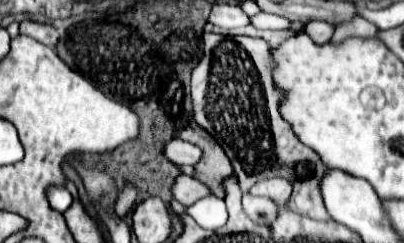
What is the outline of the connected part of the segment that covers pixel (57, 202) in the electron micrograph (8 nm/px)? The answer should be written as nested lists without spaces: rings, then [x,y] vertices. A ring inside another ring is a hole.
[[[52,188],[52,190],[48,190],[48,202],[54,210],[66,212],[68,206],[72,204],[72,196],[66,188]]]

